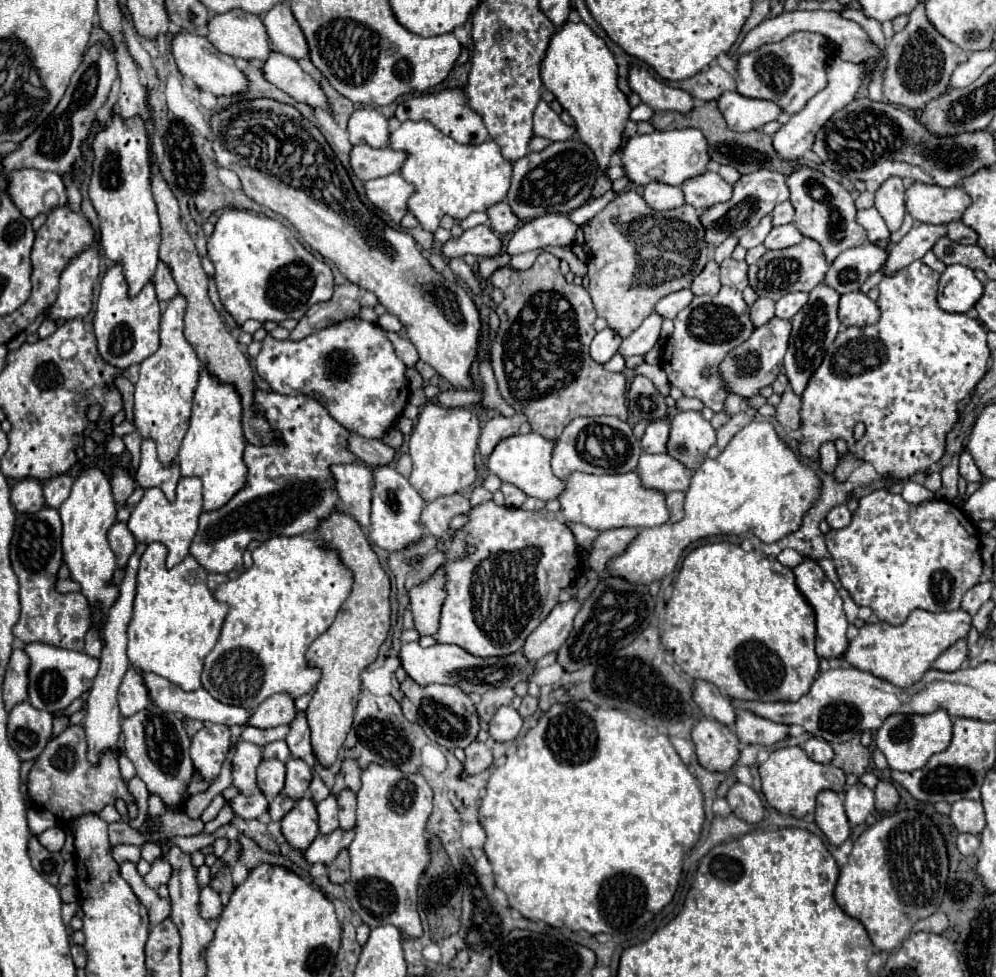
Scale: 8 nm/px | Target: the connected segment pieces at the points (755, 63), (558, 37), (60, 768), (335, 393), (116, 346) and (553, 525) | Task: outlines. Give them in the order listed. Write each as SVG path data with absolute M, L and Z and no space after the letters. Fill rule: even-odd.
M794 32L780 42L764 44L762 48L740 56L736 76L738 92L748 98L772 100L784 112L796 114L808 104L810 96L826 88L826 64L834 50L834 44L826 36L814 32Z
M566 22L550 40L548 52L542 60L542 82L556 96L562 108L574 118L576 132L584 144L588 144L602 168L598 176L592 196L600 198L604 192L612 188L610 178L606 176L608 162L612 154L620 148L624 128L630 120L630 104L628 98L618 88L618 66L614 62L612 52L584 22Z
M68 726L68 730L48 742L28 774L28 796L40 808L50 810L60 822L70 822L86 814L100 814L104 806L116 804L116 800L126 802L130 820L138 816L134 814L138 806L120 774L116 752L106 752L98 764L90 764L86 760L86 734L82 726Z
M350 318L338 324L332 324L324 330L318 330L306 336L300 342L292 340L274 340L270 334L262 340L262 350L256 358L258 374L270 384L278 394L306 394L320 400L334 420L338 420L350 432L358 432L364 438L382 438L400 418L404 406L408 404L408 384L406 384L406 366L396 356L394 346L386 340L386 334L378 324L364 322L360 318Z
M112 264L102 278L94 314L94 334L98 340L100 356L112 366L128 368L154 354L160 344L160 300L156 298L154 282L150 280L138 296L130 298L126 278L122 276L122 264Z
M492 500L472 508L468 512L470 522L460 528L452 540L440 542L448 558L444 564L448 582L446 582L446 600L442 606L440 630L434 634L440 644L456 644L474 656L508 656L522 650L526 636L550 614L558 604L558 594L568 584L572 584L582 570L578 546L572 530L562 520L546 520L540 512L530 512L522 508L498 506ZM466 546L476 546L472 556L464 556Z

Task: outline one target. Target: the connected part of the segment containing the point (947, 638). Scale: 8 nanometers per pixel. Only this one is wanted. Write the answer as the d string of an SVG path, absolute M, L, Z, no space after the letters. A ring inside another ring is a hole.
M918 608L900 626L892 626L886 622L864 624L858 630L858 636L850 640L844 658L858 670L872 672L882 680L906 688L918 682L944 650L948 650L954 642L968 638L970 628L972 628L972 616L962 608L954 612L928 612Z

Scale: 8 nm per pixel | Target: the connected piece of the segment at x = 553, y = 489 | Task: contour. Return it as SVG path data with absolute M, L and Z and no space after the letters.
M530 432L526 436L516 434L510 438L504 438L494 448L494 452L488 456L486 468L492 474L496 474L502 482L510 482L510 484L518 486L526 496L534 496L544 502L554 500L562 494L562 488L566 488L566 482L562 478L554 476L554 472L550 470L550 456L554 452L554 444L556 444L556 438L546 440L544 436L538 436L536 432Z

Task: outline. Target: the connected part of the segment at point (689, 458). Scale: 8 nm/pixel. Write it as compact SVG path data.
M678 412L672 418L668 454L690 470L696 470L704 462L712 444L716 444L716 430L700 412Z

